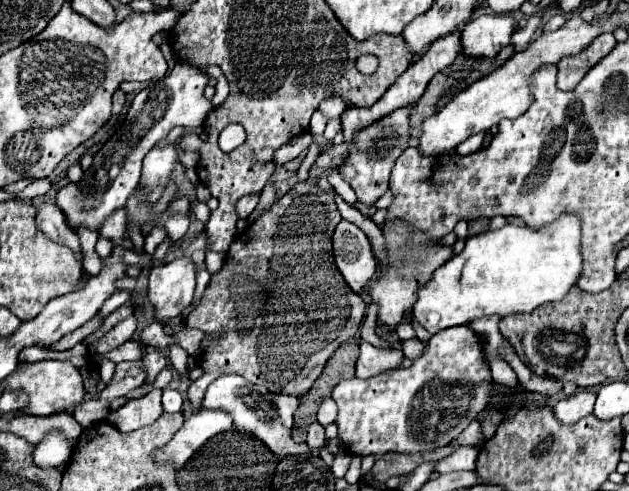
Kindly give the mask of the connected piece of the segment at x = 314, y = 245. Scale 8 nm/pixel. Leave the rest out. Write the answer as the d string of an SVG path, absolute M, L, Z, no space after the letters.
M461 28L453 34L447 34L439 40L435 40L429 50L409 66L409 70L397 78L397 82L375 102L371 108L349 108L343 112L343 136L345 142L341 146L335 146L329 152L323 152L315 166L309 170L311 178L309 182L301 184L297 182L283 198L279 198L269 210L261 212L259 218L249 224L237 238L233 240L223 268L211 276L197 308L189 314L185 326L187 328L199 328L205 330L209 336L221 334L219 344L203 352L199 364L205 368L205 374L195 380L187 392L189 402L199 408L203 394L215 378L223 374L241 374L249 382L265 384L265 388L273 394L287 394L287 396L303 396L309 392L311 384L319 378L323 372L323 366L331 358L331 354L345 342L357 336L361 322L365 318L367 304L361 300L361 296L347 286L341 272L335 266L333 260L333 248L331 248L331 236L335 226L341 222L341 214L337 210L337 204L333 200L333 188L323 176L325 168L339 168L339 162L343 154L347 154L347 146L351 144L351 136L359 132L363 126L369 126L371 122L379 120L383 114L389 114L391 110L397 110L399 106L407 106L417 102L431 78L445 70L457 56L461 54Z

